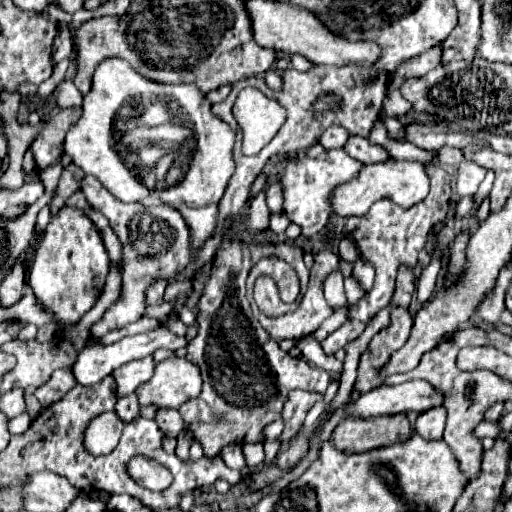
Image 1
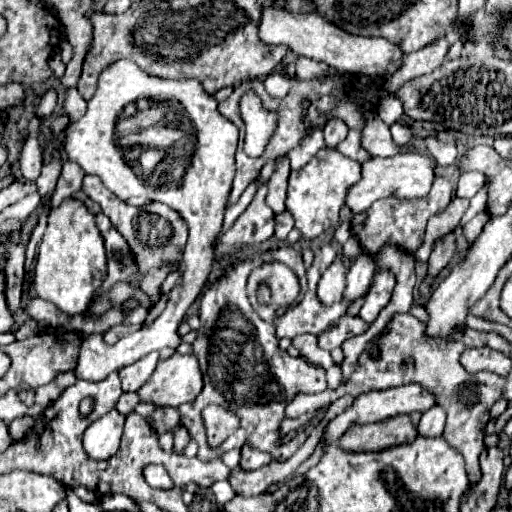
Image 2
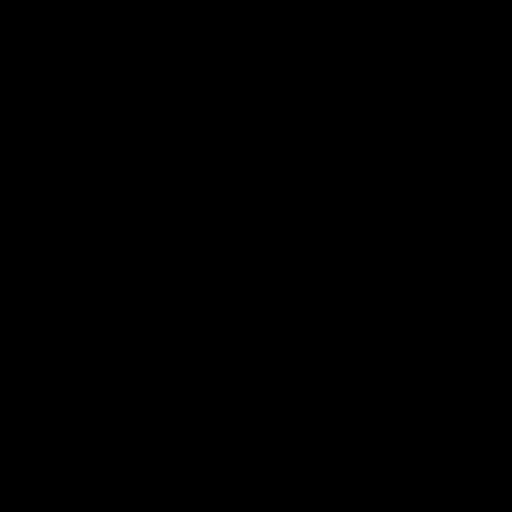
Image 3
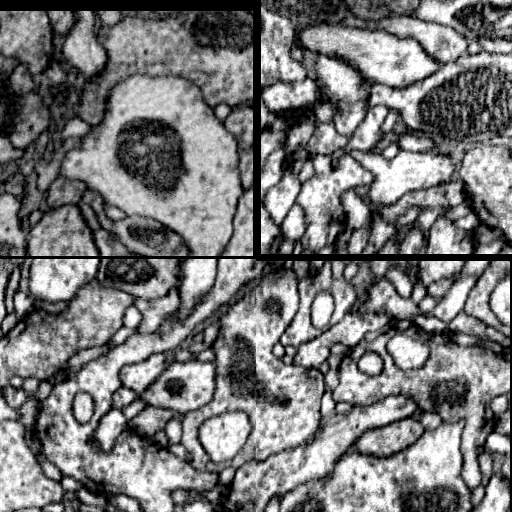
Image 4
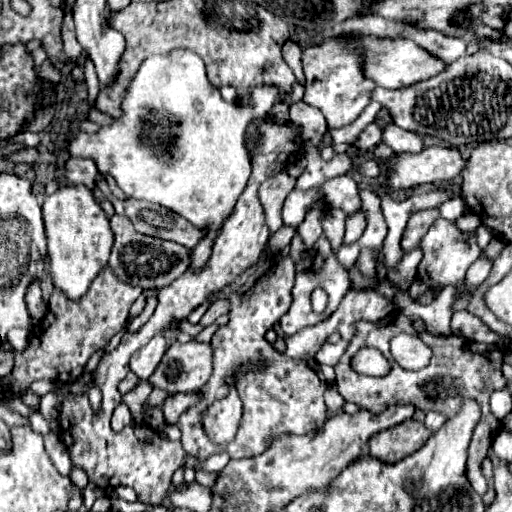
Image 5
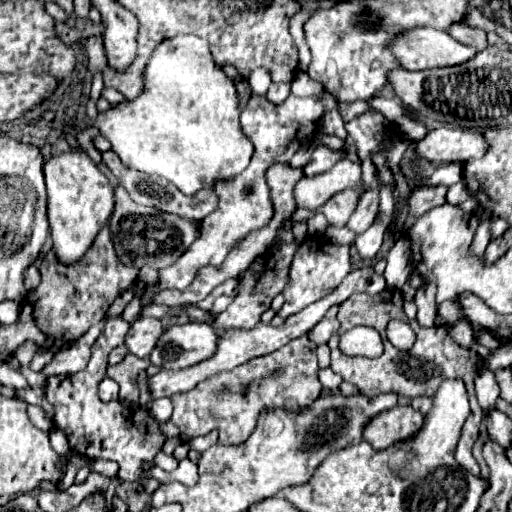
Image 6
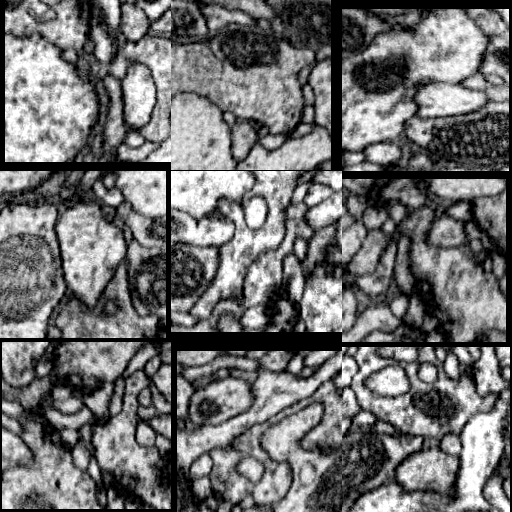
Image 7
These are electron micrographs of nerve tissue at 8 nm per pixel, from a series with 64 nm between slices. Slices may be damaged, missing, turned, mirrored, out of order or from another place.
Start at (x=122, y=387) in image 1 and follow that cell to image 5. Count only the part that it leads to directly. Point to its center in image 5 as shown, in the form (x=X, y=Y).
(x=144, y=363)

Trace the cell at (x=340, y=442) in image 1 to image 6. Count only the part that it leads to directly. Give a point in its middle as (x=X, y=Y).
(x=401, y=424)

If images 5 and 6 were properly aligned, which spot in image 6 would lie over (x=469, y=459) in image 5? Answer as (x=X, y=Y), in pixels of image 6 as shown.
(x=457, y=441)

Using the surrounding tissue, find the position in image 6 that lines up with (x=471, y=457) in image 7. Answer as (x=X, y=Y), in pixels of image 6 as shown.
(x=445, y=417)

